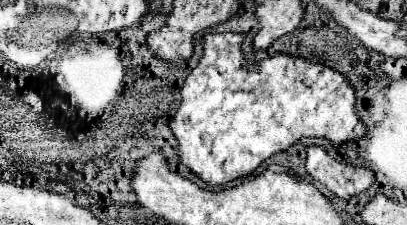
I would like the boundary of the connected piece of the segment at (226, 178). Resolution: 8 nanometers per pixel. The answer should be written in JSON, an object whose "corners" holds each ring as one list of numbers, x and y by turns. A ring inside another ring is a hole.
{"corners":[[208,33,208,35,204,35,202,57,200,57,198,65,190,71,190,75,186,77,186,81,180,89,182,99,180,99,180,107,178,107,176,115,170,121,170,129,172,129,172,133,178,141,178,159,180,159,180,163,184,167,188,167,196,177,200,177,208,185,226,185,234,179,252,175,268,157,272,157,274,153,290,149,302,137,324,137,324,139,330,139,334,143,334,147,364,137,364,125,362,125,362,121,360,121,360,117,356,115,356,109,354,109,354,103,356,103,354,89,348,87,348,81,338,71,332,71,330,67,322,67,318,63,308,63,306,59,300,59,300,57,290,57,290,55,274,55,274,57,266,57,260,63,250,65,250,63,246,63,246,59,242,57,242,51,240,51,242,39,244,39,242,33]]}

